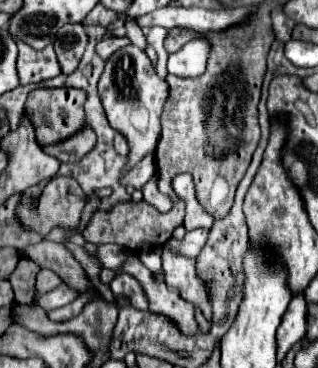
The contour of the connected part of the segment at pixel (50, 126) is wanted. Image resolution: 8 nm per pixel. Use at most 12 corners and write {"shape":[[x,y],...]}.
{"shape":[[80,88],[32,90],[26,112],[48,146],[86,126]]}

